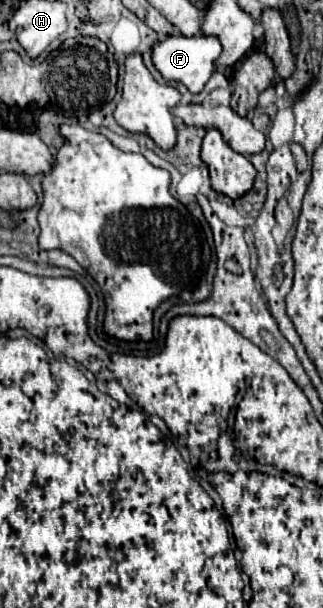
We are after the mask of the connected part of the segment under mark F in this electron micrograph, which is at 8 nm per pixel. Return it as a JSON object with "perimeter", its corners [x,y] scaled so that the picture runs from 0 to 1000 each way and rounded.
{"perimeter":[[[520,58],[471,77],[477,110],[514,133],[551,133],[576,140],[594,153],[619,153],[663,117],[663,100],[675,97],[687,77],[669,61],[570,61],[570,58]]]}

